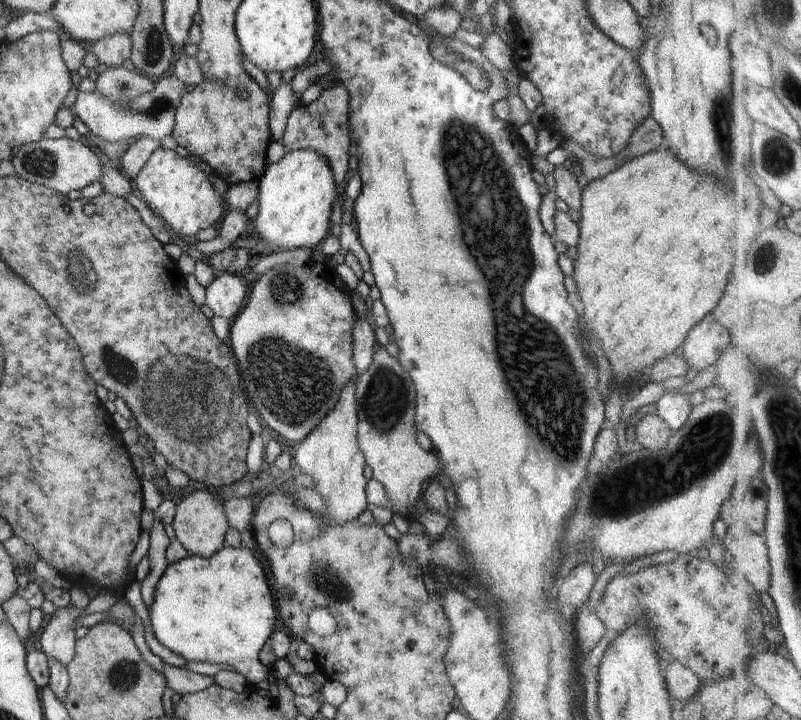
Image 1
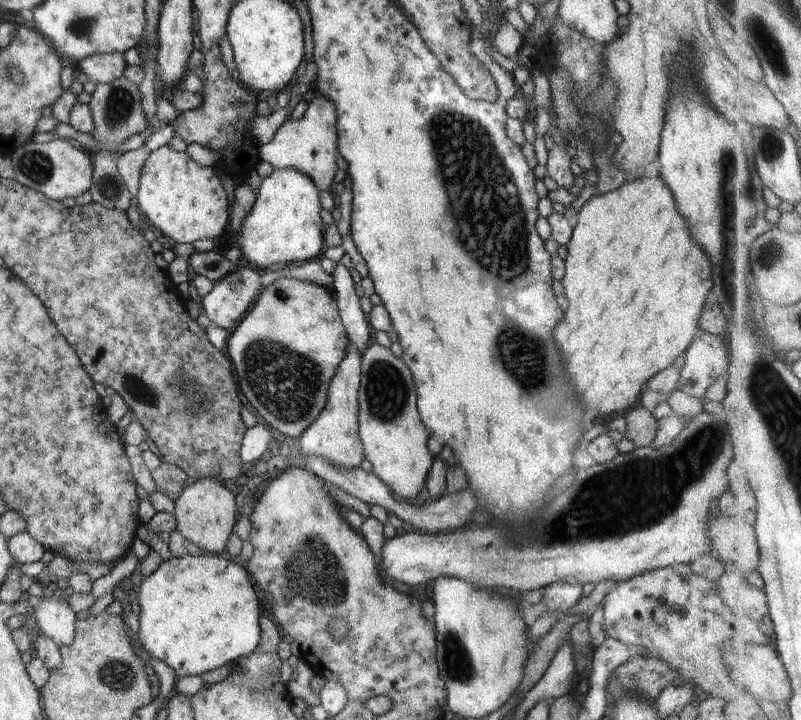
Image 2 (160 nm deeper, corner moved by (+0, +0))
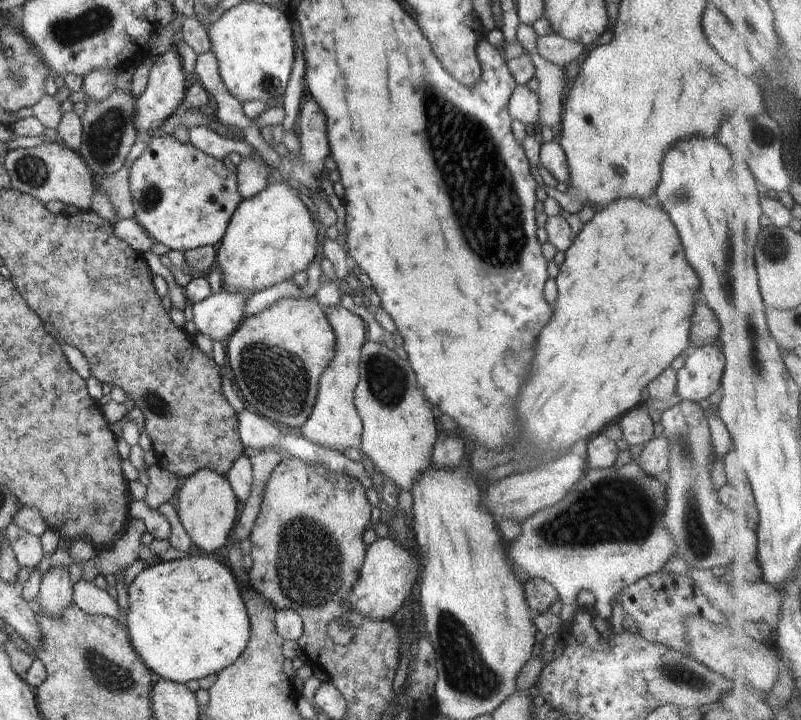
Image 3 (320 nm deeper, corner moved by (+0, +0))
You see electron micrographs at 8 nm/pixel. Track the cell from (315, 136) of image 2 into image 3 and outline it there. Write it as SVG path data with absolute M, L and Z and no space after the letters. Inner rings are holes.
M313 99L304 100L304 102L300 103L297 128L300 141L299 158L289 152L288 156L280 157L279 166L273 168L273 171L279 172L288 182L297 183L315 191L319 184L317 176L318 174L321 176L325 159L331 153L330 144L328 144L328 130L326 130L326 116L324 116L324 112L320 110L320 106Z

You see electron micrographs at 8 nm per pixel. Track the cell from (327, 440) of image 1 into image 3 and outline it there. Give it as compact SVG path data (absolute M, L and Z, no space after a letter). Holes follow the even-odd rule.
M341 305L338 308L325 308L325 310L326 318L332 324L334 334L336 334L336 352L334 360L320 376L314 410L298 433L309 442L332 451L358 449L361 444L363 425L354 405L354 392L359 382L358 370L362 346L366 342L367 324L360 316L349 312Z

